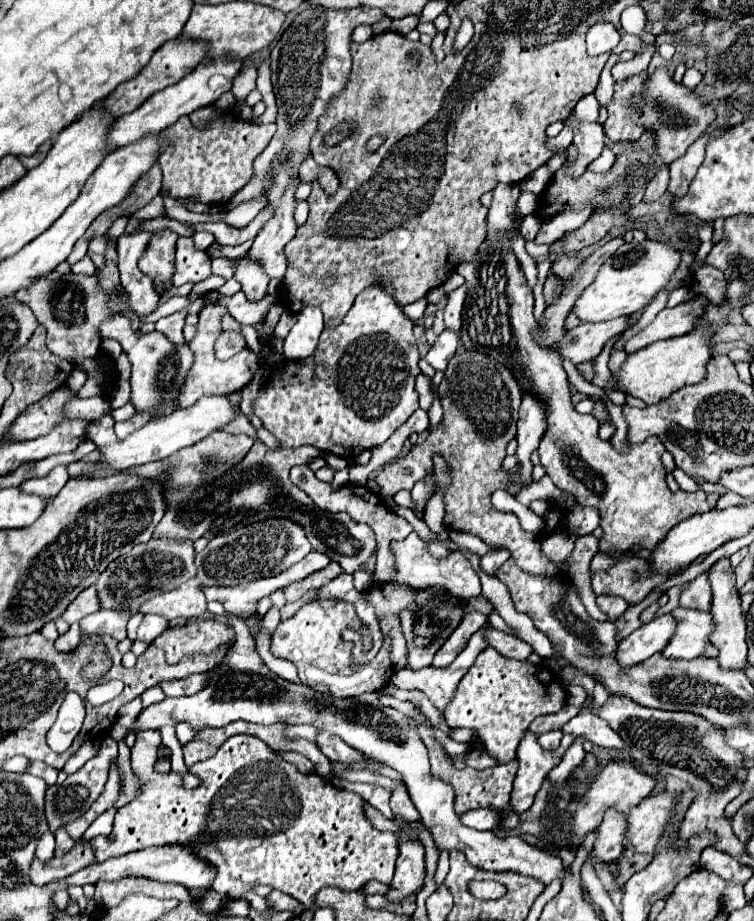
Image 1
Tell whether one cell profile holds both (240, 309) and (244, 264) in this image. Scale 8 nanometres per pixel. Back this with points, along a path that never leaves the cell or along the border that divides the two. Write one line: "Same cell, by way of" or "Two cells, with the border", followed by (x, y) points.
Two cells, with the border (242, 291), (243, 293), (245, 293), (246, 300), (250, 302), (262, 301), (265, 297), (268, 297), (268, 295)

